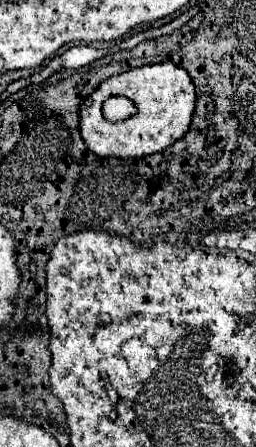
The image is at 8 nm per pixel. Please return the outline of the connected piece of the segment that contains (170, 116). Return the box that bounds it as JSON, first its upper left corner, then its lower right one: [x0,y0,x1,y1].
[81,64,195,158]

